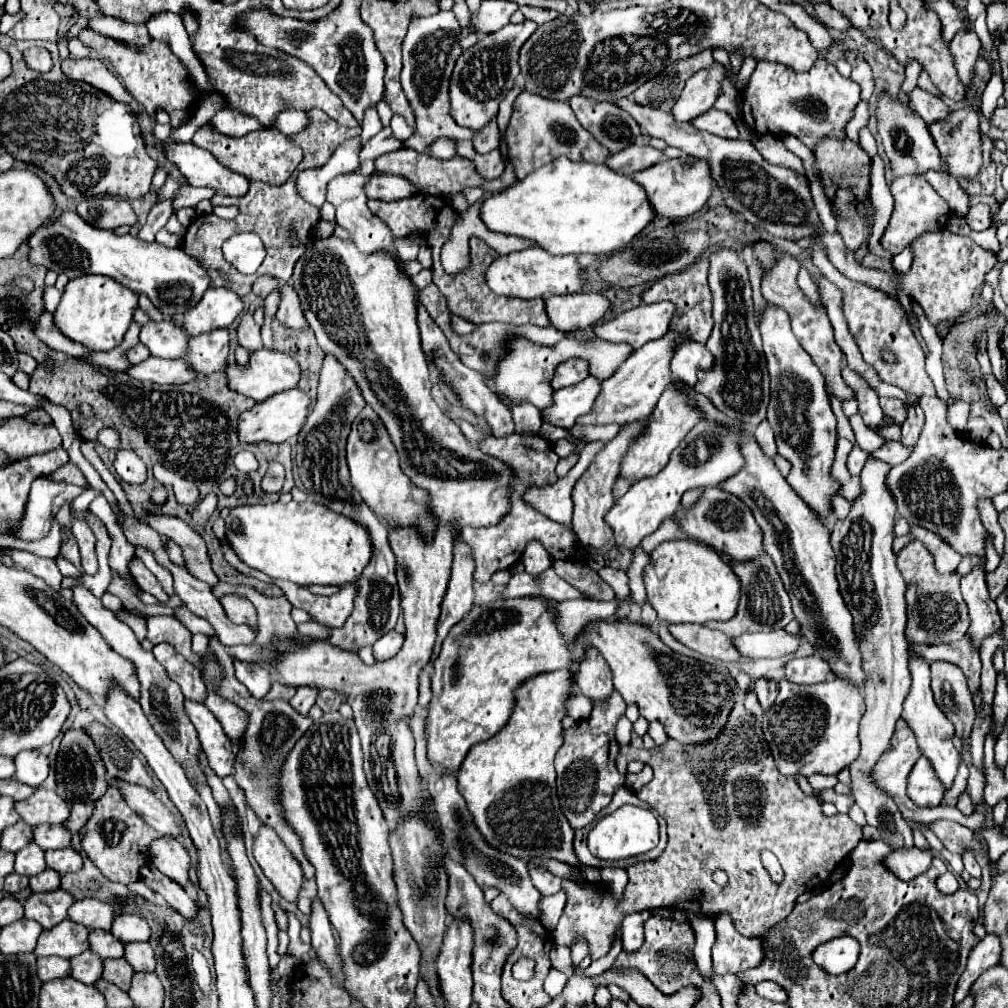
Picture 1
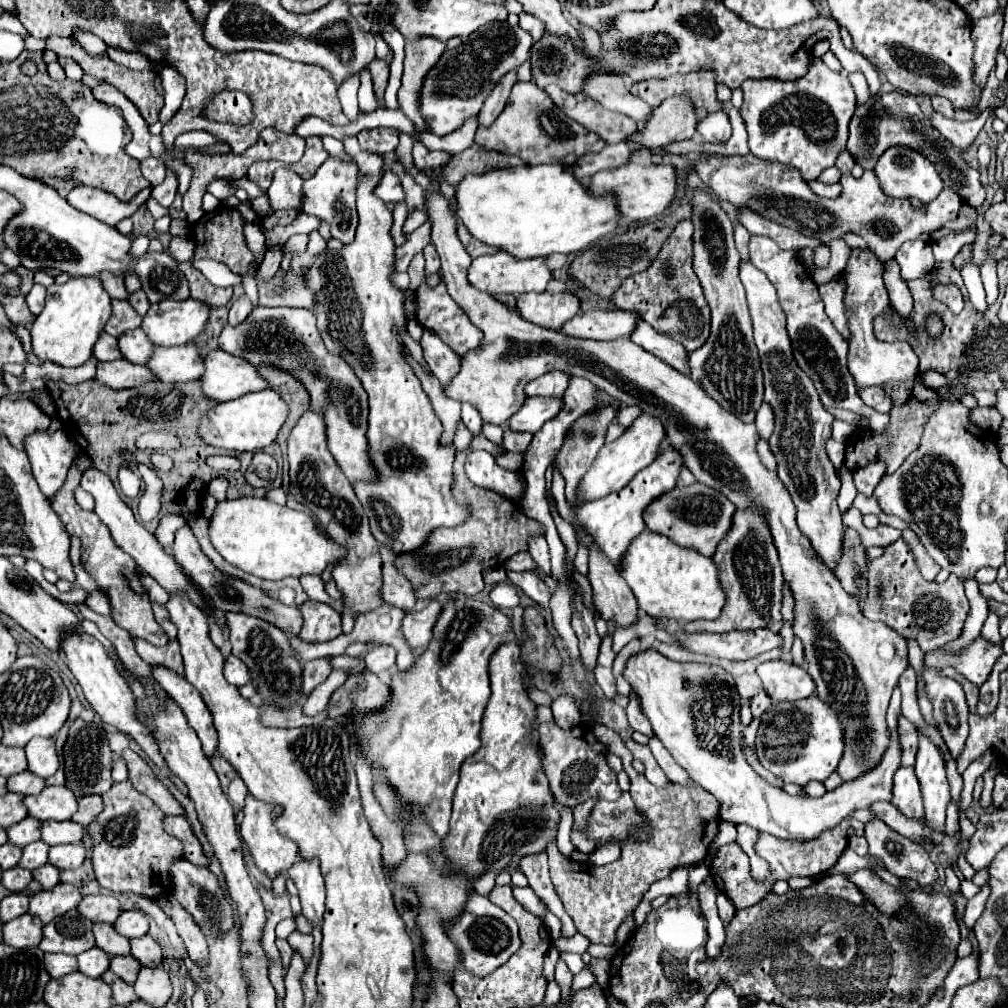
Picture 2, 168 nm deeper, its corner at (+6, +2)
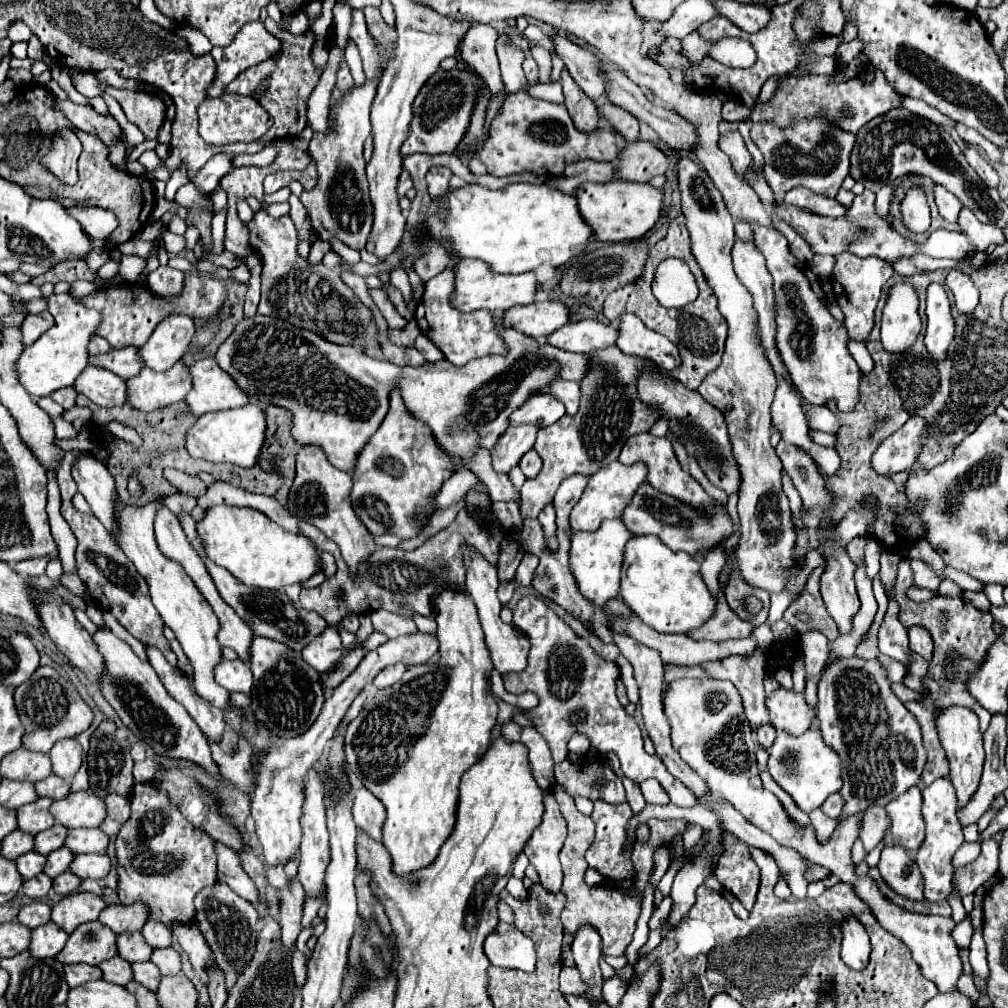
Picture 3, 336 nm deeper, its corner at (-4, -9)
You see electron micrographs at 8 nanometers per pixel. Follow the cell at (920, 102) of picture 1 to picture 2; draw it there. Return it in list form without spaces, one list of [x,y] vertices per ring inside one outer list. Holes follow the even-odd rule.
[[[992,107],[985,108],[975,120],[971,120],[971,122],[959,122],[959,120],[949,120],[949,118],[945,118],[945,116],[941,116],[939,112],[935,112],[933,116],[931,116],[931,124],[949,140],[949,142],[953,142],[953,146],[957,146],[957,148],[961,148],[961,150],[967,150],[971,144],[973,144],[973,140],[975,140],[975,136],[979,134],[979,130],[983,128],[983,124],[985,124],[985,120],[989,118]]]

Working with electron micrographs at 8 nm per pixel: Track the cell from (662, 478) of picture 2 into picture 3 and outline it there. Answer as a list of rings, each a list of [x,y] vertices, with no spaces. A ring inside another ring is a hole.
[[[621,517],[605,519],[597,531],[577,531],[571,537],[571,571],[577,579],[579,591],[599,607],[603,607],[607,599],[619,595],[623,551],[629,539],[633,539],[633,533],[627,531]]]

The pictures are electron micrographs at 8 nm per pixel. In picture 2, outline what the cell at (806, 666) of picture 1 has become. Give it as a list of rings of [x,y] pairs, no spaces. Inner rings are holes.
[[[771,660],[761,664],[755,672],[761,678],[763,690],[767,692],[773,704],[795,702],[815,694],[815,682],[807,674],[807,670],[791,662]]]

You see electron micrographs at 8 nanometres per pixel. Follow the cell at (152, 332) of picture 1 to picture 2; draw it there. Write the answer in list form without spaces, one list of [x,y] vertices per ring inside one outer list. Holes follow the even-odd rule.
[[[127,330],[117,338],[121,356],[133,364],[145,364],[149,360],[149,354],[153,354],[153,344],[149,338],[145,338],[143,330]]]

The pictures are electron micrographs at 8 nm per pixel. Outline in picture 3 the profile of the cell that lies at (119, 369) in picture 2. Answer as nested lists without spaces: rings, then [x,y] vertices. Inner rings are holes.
[[[87,367],[73,387],[99,407],[117,407],[127,403],[125,379],[101,367]]]

